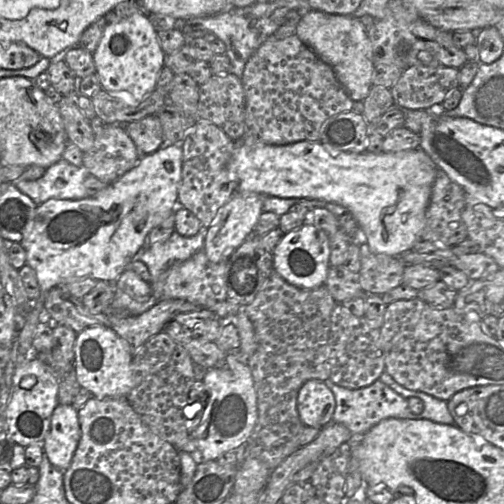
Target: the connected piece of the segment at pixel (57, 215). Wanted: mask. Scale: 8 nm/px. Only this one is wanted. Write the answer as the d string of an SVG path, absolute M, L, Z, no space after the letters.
M181 143L161 146L154 153L142 155L132 169L92 196L79 200L49 199L36 207L21 244L26 252L26 264L35 271L40 286L40 297L27 302L26 322L18 332L20 354L34 355L32 342L36 326L39 322L50 321L44 307L45 295L50 289L84 278L116 281L130 262L136 259L136 254L143 250L148 233L175 211L183 163Z

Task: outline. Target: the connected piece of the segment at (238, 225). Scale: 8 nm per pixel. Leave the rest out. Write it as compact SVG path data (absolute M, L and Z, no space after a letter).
M236 192L208 227L203 250L213 263L226 261L254 233L266 195Z

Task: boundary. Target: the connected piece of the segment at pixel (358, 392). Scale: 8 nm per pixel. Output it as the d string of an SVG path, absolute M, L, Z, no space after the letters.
M329 378L324 382L335 397L336 407L332 421L344 425L352 434L364 434L374 425L387 418L415 419L415 414L408 407L408 399L399 395L379 379L369 386L359 389L347 389L338 386Z

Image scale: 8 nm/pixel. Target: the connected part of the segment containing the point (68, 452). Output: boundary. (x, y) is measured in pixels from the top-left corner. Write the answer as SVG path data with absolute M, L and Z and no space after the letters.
M59 403L51 416L50 430L42 442L49 461L61 471L69 468L81 436L78 410Z

